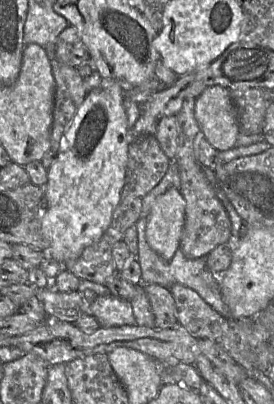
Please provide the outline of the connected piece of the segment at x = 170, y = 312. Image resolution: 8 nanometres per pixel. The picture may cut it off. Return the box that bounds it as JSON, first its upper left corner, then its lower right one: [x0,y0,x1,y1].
[144,284,179,329]

